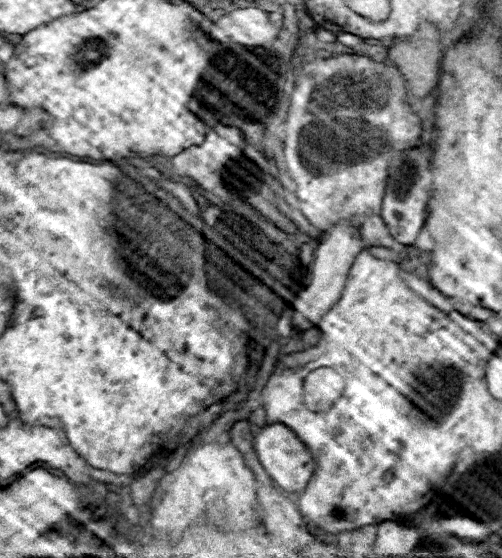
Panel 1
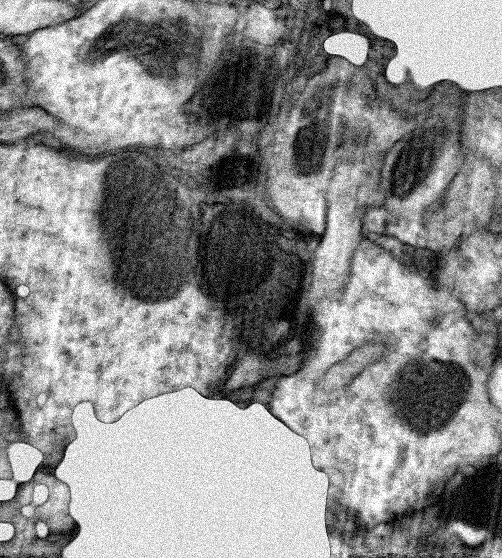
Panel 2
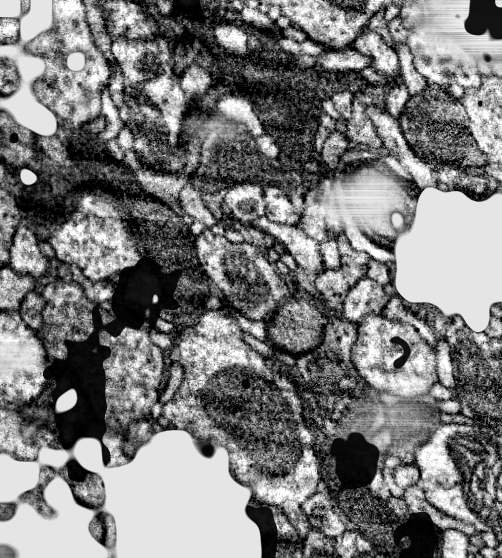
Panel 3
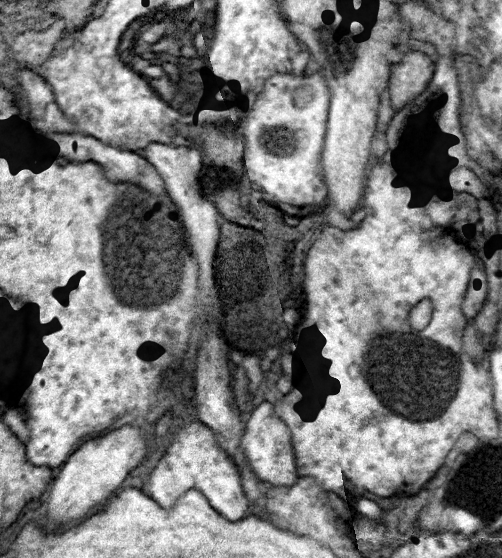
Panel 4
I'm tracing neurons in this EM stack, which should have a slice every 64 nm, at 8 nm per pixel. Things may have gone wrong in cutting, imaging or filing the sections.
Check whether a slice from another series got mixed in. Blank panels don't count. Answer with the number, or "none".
3

